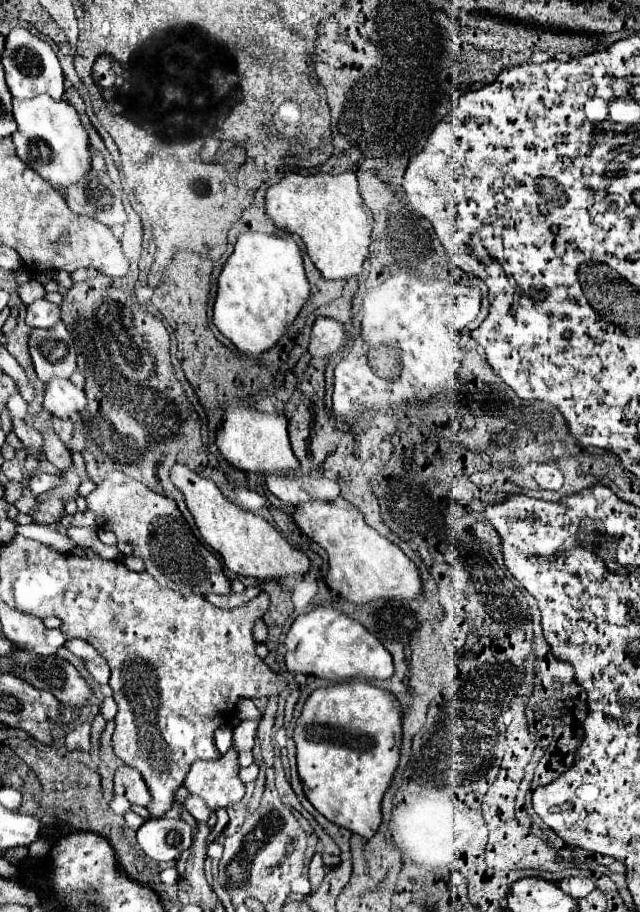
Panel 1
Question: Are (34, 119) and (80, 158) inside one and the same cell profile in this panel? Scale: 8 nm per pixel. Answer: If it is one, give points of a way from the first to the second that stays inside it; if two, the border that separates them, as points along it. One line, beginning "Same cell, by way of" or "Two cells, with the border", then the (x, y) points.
Same cell, by way of (61, 140)

